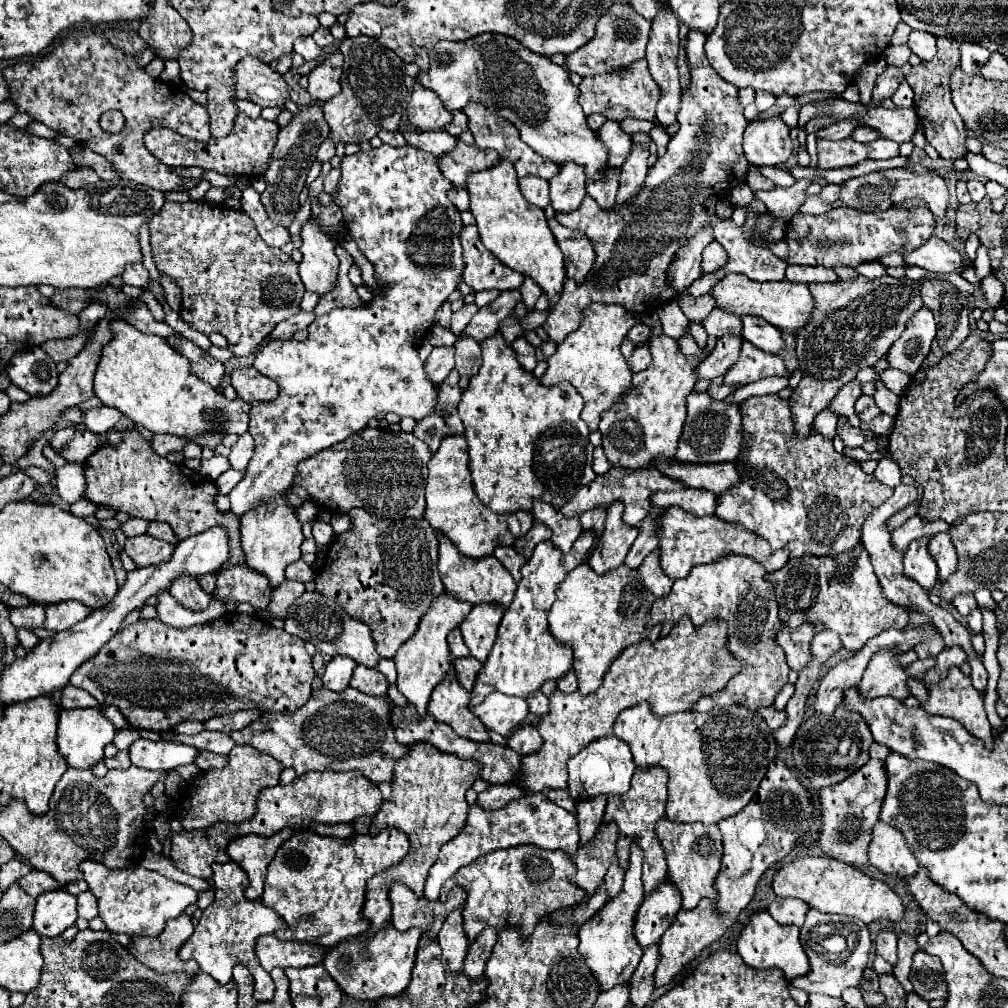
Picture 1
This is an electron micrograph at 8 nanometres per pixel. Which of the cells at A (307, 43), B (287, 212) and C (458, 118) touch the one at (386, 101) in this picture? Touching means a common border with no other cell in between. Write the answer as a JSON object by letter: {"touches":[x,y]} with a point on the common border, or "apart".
{"A":"apart","B":{"touches":[324,120]},"C":"apart"}

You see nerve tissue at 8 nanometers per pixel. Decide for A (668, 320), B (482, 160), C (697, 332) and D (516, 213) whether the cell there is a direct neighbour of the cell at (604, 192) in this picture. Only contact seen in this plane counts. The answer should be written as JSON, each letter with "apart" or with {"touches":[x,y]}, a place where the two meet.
{"A":"apart","B":"apart","C":"apart","D":"apart"}

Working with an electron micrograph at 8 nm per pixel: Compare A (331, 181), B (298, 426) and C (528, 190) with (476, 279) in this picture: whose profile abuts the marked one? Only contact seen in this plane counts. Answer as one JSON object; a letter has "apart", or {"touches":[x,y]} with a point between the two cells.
{"A":"apart","B":{"touches":[462,252]},"C":"apart"}

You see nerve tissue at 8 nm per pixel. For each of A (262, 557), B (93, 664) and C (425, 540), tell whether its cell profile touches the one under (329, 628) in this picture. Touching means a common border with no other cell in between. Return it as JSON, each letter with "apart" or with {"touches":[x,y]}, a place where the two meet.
{"A":"apart","B":{"touches":[294,635]},"C":{"touches":[353,618]}}

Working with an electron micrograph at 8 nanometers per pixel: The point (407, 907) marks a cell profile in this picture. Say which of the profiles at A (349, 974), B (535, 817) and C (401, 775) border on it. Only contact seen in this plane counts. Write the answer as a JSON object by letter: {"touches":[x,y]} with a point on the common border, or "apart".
{"A":{"touches":[407,929]},"B":{"touches":[429,899]},"C":{"touches":[391,901]}}

